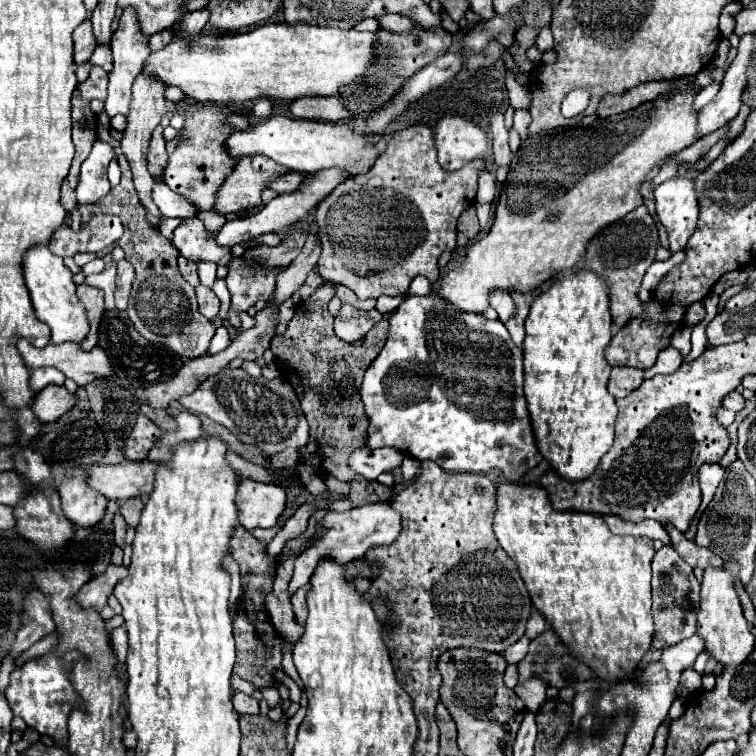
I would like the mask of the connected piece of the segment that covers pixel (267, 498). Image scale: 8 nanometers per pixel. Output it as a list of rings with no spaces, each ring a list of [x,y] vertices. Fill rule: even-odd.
[[[243,479],[239,483],[237,507],[241,511],[241,525],[245,529],[273,527],[285,509],[285,491],[271,483]]]

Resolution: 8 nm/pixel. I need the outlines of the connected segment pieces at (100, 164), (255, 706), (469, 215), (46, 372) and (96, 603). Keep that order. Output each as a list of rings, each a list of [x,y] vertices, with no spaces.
[[[95,141],[93,151],[81,165],[79,183],[75,187],[77,205],[97,203],[109,193],[109,179],[107,179],[107,165],[115,157],[113,147],[103,141]]]
[[[235,693],[233,695],[233,707],[239,715],[245,715],[245,713],[259,713],[259,701],[251,695],[245,695],[245,693]]]
[[[475,205],[467,207],[467,209],[461,213],[459,231],[465,233],[469,239],[475,239],[475,237],[479,235],[479,221],[477,221],[477,213],[475,213]]]
[[[39,368],[31,371],[31,379],[29,379],[29,387],[33,393],[39,393],[43,387],[47,387],[49,383],[53,385],[63,385],[65,377],[53,368]]]
[[[109,565],[107,571],[95,579],[91,579],[89,583],[85,583],[75,595],[73,595],[73,601],[77,605],[81,605],[83,609],[95,609],[95,611],[101,611],[105,605],[107,605],[107,597],[111,595],[115,583],[119,579],[124,579],[128,575],[128,569],[126,567],[115,567],[115,565]]]

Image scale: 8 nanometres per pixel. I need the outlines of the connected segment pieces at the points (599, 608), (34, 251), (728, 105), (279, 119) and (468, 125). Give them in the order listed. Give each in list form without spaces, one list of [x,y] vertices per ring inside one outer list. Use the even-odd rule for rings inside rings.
[[[501,475],[497,485],[497,509],[493,517],[493,531],[505,553],[517,563],[533,605],[543,613],[563,643],[589,663],[597,679],[615,683],[631,675],[647,653],[653,637],[651,617],[651,559],[655,555],[649,537],[619,537],[613,535],[603,515],[581,511],[555,511],[549,493],[541,485],[511,481]]]
[[[39,243],[25,251],[23,275],[25,275],[25,285],[29,289],[37,317],[43,323],[47,323],[51,329],[51,343],[63,343],[63,341],[79,343],[81,339],[85,339],[85,335],[89,333],[89,323],[85,321],[85,309],[75,297],[73,275],[65,267],[63,259],[53,255],[47,245]]]
[[[747,33],[741,37],[741,43],[737,47],[737,57],[731,61],[717,97],[701,109],[701,115],[699,115],[701,135],[713,133],[715,129],[723,127],[727,121],[735,119],[735,115],[739,113],[741,95],[747,87],[745,73],[753,61],[753,53],[755,53],[753,43],[755,43],[755,33]]]
[[[273,113],[265,119],[257,119],[245,131],[231,131],[225,139],[225,151],[235,161],[247,155],[265,155],[291,171],[317,173],[329,167],[339,167],[349,177],[353,177],[365,173],[377,157],[373,151],[369,151],[369,143],[369,139],[357,139],[357,133],[347,125],[295,117],[291,119],[289,115]]]
[[[443,117],[435,125],[435,143],[445,171],[457,171],[473,159],[487,159],[491,149],[487,133],[463,117]]]

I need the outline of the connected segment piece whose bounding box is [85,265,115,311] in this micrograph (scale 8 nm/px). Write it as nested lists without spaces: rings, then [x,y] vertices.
[[[109,265],[103,273],[99,275],[89,275],[85,277],[85,283],[89,287],[97,287],[105,293],[105,309],[113,309],[113,291],[115,291],[115,265]]]

